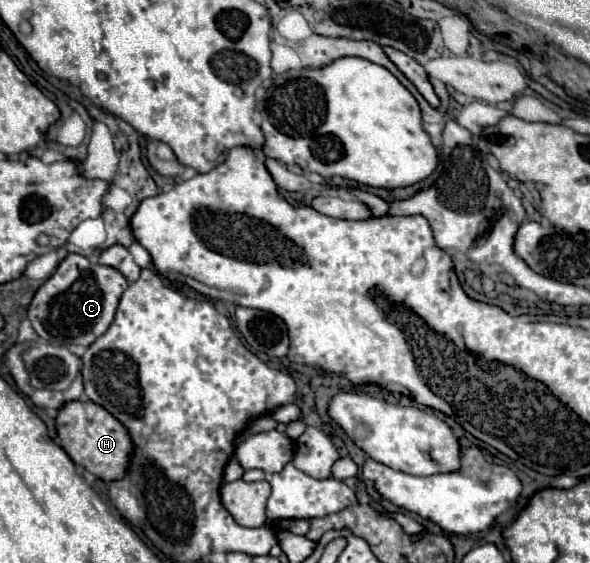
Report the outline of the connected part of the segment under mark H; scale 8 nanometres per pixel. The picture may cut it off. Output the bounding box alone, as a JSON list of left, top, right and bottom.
[56,401,132,483]

